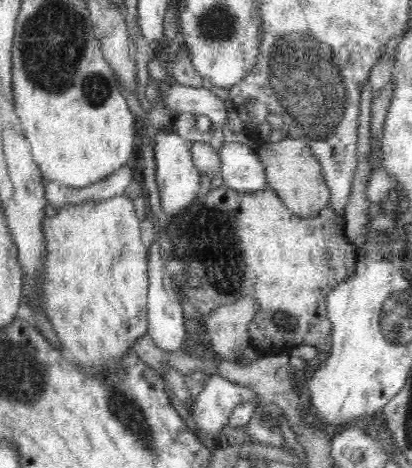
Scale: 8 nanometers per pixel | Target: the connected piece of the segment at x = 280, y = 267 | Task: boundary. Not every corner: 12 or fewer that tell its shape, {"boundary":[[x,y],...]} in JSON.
{"boundary":[[221,185],[166,237],[204,317],[257,303],[261,357],[332,347],[359,261],[343,215]]}

